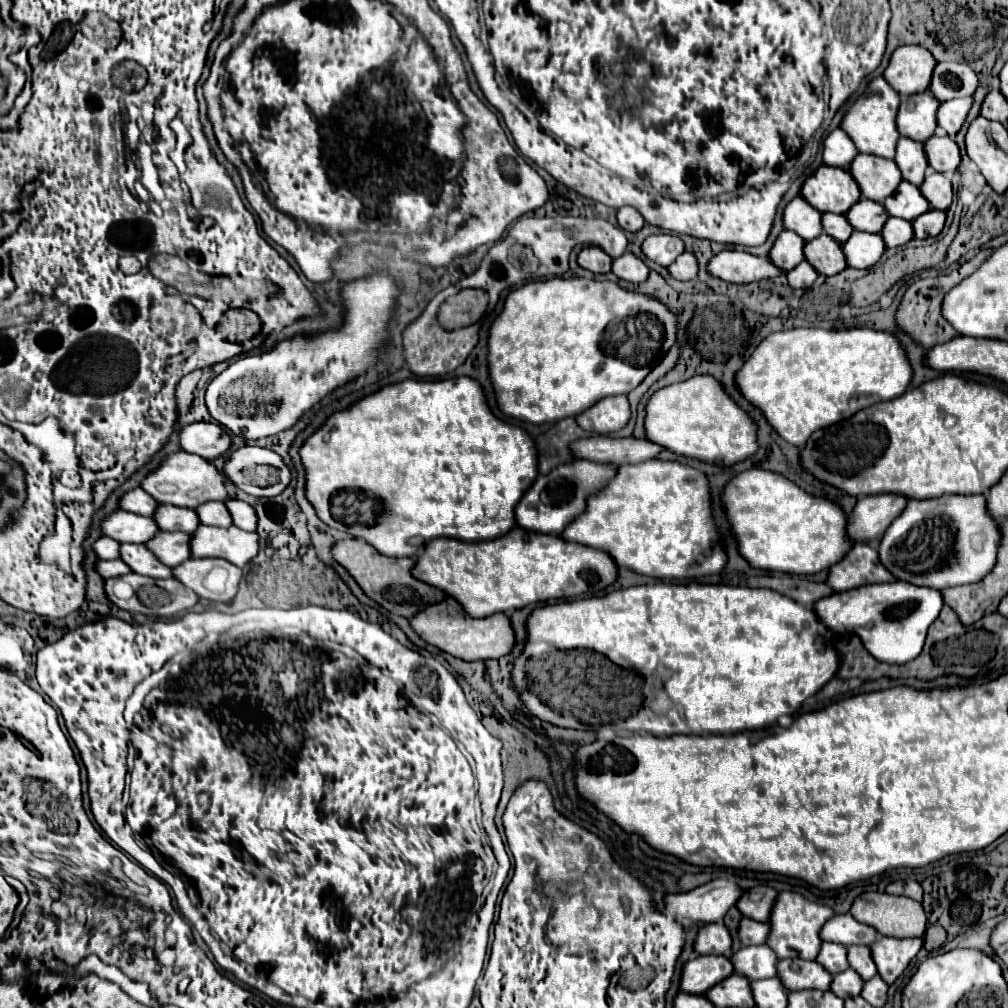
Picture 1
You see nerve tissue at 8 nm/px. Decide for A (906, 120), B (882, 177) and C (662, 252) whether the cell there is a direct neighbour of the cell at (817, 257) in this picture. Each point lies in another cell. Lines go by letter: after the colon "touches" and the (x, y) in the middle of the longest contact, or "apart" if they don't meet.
A: apart
B: apart
C: apart

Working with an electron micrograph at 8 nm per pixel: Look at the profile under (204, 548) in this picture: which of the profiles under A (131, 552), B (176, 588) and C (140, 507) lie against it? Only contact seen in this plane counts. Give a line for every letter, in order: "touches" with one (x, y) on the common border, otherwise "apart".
A: apart
B: apart
C: apart

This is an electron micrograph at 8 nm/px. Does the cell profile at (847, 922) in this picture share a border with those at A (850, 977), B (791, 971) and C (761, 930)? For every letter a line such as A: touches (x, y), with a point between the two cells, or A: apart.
A: apart
B: apart
C: apart

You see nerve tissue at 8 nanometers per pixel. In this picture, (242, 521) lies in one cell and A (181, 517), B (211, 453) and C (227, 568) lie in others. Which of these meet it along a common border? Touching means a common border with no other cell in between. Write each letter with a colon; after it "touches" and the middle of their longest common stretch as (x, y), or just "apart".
A: apart
B: apart
C: apart

